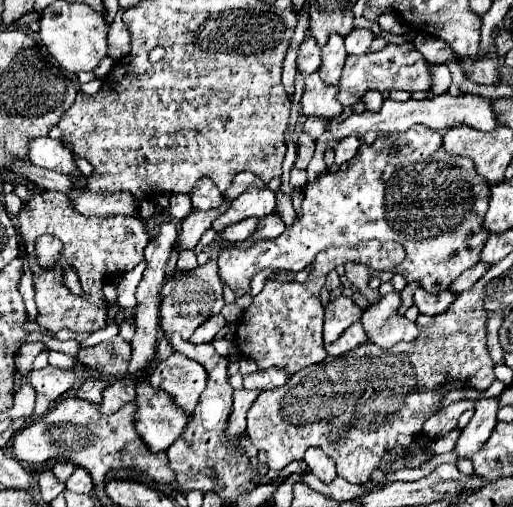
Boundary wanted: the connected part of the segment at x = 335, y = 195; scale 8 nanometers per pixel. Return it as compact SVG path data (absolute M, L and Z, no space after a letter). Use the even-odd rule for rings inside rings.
M425 125L411 127L405 133L379 135L373 145L361 145L357 155L349 165L337 173L325 173L317 183L303 189L305 199L301 205L301 217L295 217L293 225L287 227L277 239L265 239L253 243L253 247L237 249L233 245L219 249L219 279L233 289L237 297L251 291L249 283L261 269L283 269L283 271L303 271L311 265L313 257L329 247L343 243L361 243L361 239L395 239L405 245L407 257L397 265L395 273L403 275L407 281L421 281L421 287L429 293L439 293L447 289L465 269L479 261L479 253L485 245L489 233L483 229L483 219L489 201L489 185L475 171L471 159L447 153L443 149L441 133Z

